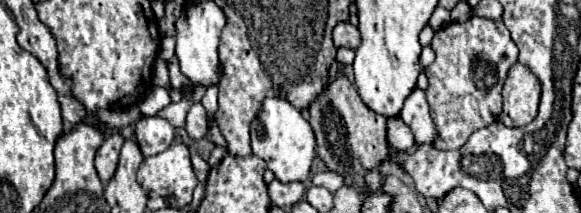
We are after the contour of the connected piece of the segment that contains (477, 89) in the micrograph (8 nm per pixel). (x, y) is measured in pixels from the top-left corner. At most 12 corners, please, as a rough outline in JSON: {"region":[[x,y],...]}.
{"region":[[474,16],[434,34],[436,148],[500,120],[518,46]]}

